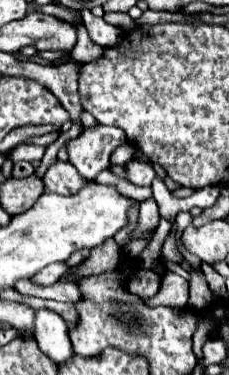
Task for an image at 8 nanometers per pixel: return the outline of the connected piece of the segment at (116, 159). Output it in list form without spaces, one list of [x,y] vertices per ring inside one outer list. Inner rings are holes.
[[[125,143],[123,147],[117,147],[117,151],[111,155],[111,163],[113,165],[123,165],[125,161],[135,159],[135,147],[131,147],[129,143]]]

